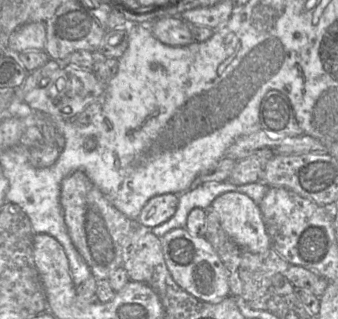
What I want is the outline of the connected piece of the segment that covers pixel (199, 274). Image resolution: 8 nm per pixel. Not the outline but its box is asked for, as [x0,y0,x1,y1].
[160,228,231,303]

